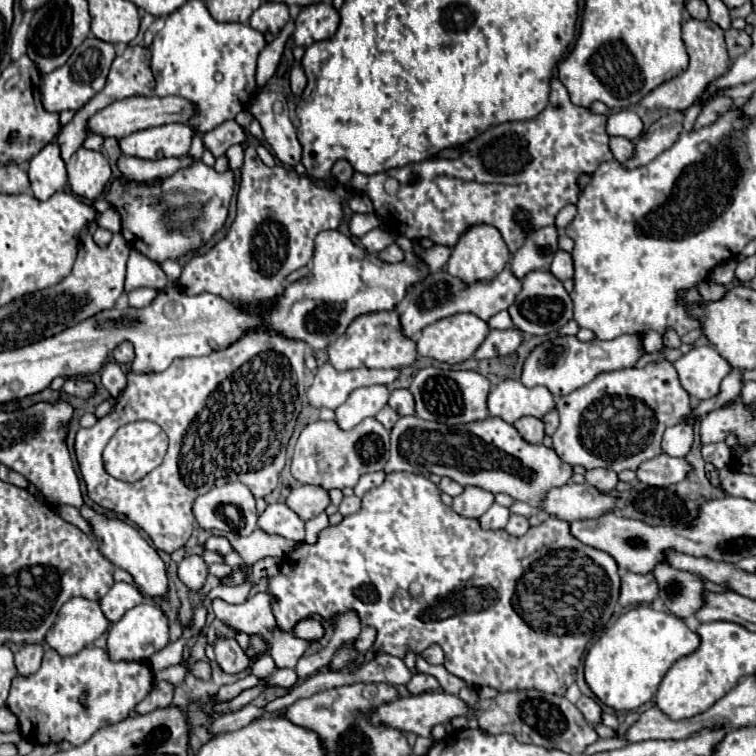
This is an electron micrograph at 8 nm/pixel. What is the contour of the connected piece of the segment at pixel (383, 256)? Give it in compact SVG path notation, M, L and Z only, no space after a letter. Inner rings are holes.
M394 243L380 253L377 253L377 257L379 257L381 261L387 261L387 263L395 263L397 259L399 259L399 261L403 259L404 251L399 249L399 246ZM397 253L399 253L399 255L397 255Z

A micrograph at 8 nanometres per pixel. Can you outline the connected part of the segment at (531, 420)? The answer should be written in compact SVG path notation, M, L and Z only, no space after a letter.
M521 417L515 421L515 429L523 435L529 443L541 443L545 437L545 425L537 417Z

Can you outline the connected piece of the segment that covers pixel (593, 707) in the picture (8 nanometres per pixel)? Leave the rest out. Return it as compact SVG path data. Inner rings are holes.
M581 695L575 705L583 713L583 717L585 717L587 723L591 723L591 725L593 723L601 723L601 707L599 707L599 703L595 699Z

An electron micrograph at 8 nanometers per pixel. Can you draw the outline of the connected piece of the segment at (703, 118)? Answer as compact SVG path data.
M719 95L715 99L711 99L699 113L697 121L695 121L695 129L701 129L705 125L711 125L715 123L723 113L727 113L729 109L733 107L733 99L727 97L727 95Z

